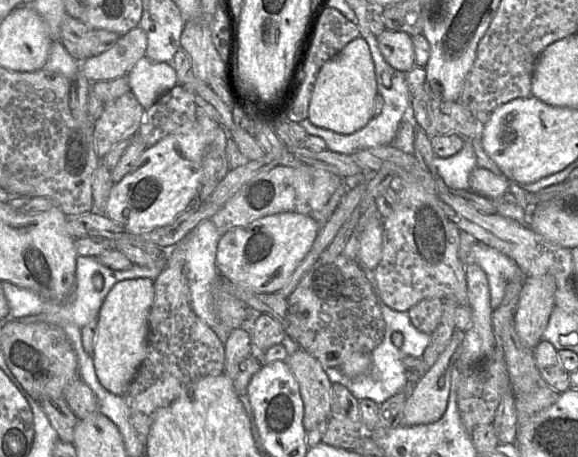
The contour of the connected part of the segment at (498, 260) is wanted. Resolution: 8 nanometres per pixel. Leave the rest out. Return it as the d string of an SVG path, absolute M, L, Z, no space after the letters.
M476 239L472 249L472 259L483 269L487 276L490 292L490 306L492 310L500 305L508 283L514 279L518 279L518 276L522 276L524 282L526 280L524 273L516 261L501 251L490 247Z

